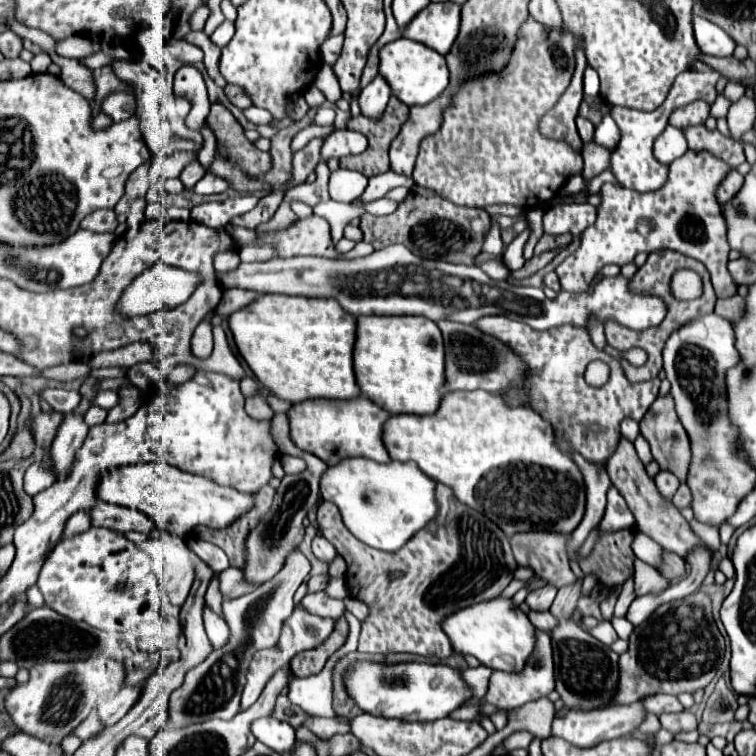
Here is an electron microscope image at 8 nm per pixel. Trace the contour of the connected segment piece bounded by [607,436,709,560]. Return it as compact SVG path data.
M623 436L619 438L619 444L617 444L615 452L607 458L607 472L609 472L611 484L621 492L621 496L627 500L631 512L635 514L635 520L637 520L639 530L647 532L649 538L655 538L655 542L659 542L665 550L679 554L683 560L687 560L687 556L695 548L707 548L709 550L709 546L691 530L689 522L679 514L677 508L661 510L661 506L659 506L659 492L655 490L653 480L647 476L645 466L637 458L637 452L633 448L633 442L629 442Z

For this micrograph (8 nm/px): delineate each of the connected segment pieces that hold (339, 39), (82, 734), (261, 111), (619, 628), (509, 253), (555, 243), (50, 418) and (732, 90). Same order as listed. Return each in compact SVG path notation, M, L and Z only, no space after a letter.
M335 36L335 38L327 38L321 46L321 58L325 64L333 66L335 60L341 54L341 44L343 44L343 36Z
M91 712L91 714L77 726L75 734L83 740L83 738L91 738L91 734L95 734L95 730L101 730L101 728L103 728L103 724L101 724L99 716L97 716L95 712Z
M251 106L251 108L247 108L247 110L243 110L243 114L247 116L247 120L249 122L253 122L253 124L273 124L273 114L269 112L269 110L265 110L265 108L257 108L257 106Z
M613 618L611 624L613 624L615 632L619 634L619 638L629 638L633 632L633 624L627 618Z
M517 236L507 248L505 248L505 254L503 254L503 262L507 264L509 270L517 270L523 266L525 258L523 258L523 240Z
M544 234L534 249L534 255L540 255L546 251L557 250L557 248L561 248L561 246L565 246L565 244L569 244L569 242L571 242L571 236L569 236L569 234L563 234L563 236Z
M43 412L41 416L33 418L33 436L35 436L35 442L39 446L49 446L53 442L53 436L55 436L61 420L63 420L63 414L57 414L57 412L53 412L53 414Z
M729 82L727 86L725 86L725 92L723 92L729 100L733 100L733 102L737 102L743 94L745 94L745 86L743 84L739 84L739 82Z

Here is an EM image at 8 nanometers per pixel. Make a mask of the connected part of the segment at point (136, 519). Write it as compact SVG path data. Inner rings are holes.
M99 500L97 506L91 510L91 524L95 526L111 526L113 530L119 532L153 532L155 524L151 522L151 518L143 516L139 510L135 508L125 508L125 506L117 506L117 504L109 504Z

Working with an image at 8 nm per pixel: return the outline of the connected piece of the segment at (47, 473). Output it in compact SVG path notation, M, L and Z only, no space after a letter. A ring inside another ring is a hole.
M41 460L35 462L33 466L29 466L27 474L25 474L25 490L29 496L35 496L39 494L41 490L49 488L53 484L53 476L51 476L51 470L47 470L49 466L43 464Z

